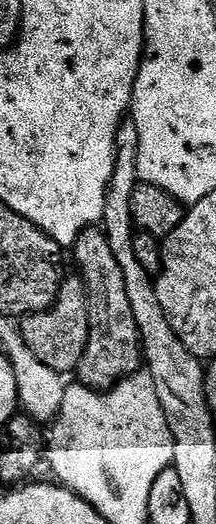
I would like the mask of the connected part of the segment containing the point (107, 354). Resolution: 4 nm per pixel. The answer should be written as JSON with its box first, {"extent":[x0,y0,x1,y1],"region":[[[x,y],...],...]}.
{"extent":[71,226,143,392],"region":[[[97,226],[85,229],[77,237],[71,254],[74,254],[80,277],[85,282],[89,328],[88,346],[81,357],[77,376],[82,385],[104,392],[140,369],[143,362],[141,337],[128,299],[123,268],[107,243],[104,231]]]}

